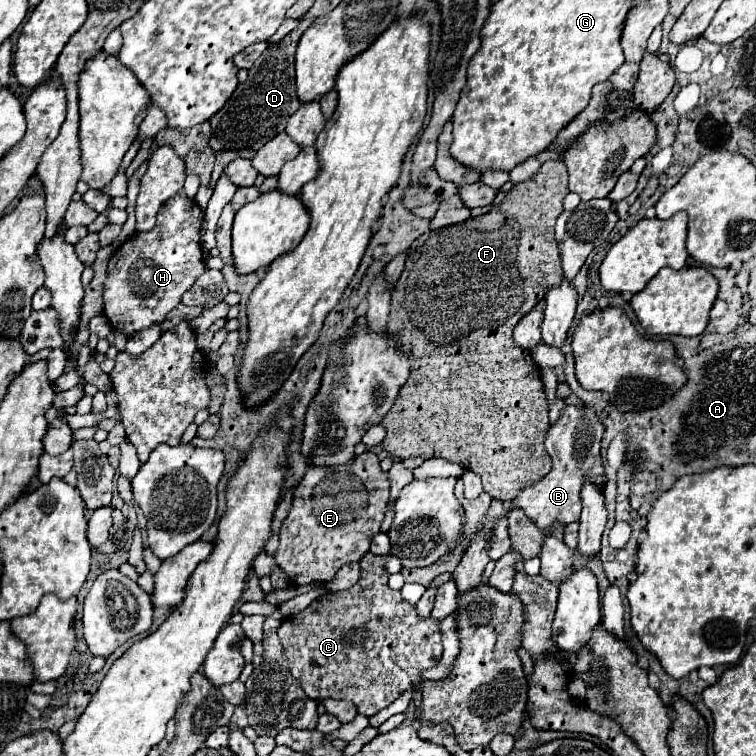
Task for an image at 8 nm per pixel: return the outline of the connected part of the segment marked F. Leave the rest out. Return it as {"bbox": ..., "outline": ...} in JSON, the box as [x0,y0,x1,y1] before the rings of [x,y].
{"bbox":[382,160,570,502],"outline":[[[546,160],[536,176],[532,176],[526,182],[514,184],[514,188],[506,194],[506,198],[500,204],[492,206],[490,212],[476,216],[476,218],[468,218],[462,224],[446,226],[440,230],[430,230],[430,232],[422,234],[420,238],[416,238],[416,242],[410,246],[408,258],[404,264],[404,272],[396,284],[394,292],[392,292],[390,318],[388,318],[388,326],[386,326],[386,330],[392,334],[392,338],[396,338],[398,354],[408,356],[408,360],[410,360],[410,376],[408,376],[406,384],[400,388],[390,412],[382,418],[382,426],[386,430],[386,438],[382,440],[382,448],[390,456],[400,458],[400,460],[406,460],[406,458],[424,458],[424,460],[442,458],[448,462],[462,464],[466,470],[480,474],[482,484],[484,484],[484,492],[488,492],[490,496],[500,498],[504,502],[512,502],[520,490],[532,486],[534,482],[542,480],[546,472],[550,472],[552,458],[546,454],[546,448],[544,448],[544,438],[546,438],[546,432],[550,428],[550,424],[548,424],[548,400],[544,394],[540,368],[530,358],[528,350],[514,346],[512,330],[518,324],[518,320],[522,320],[538,302],[544,300],[548,290],[558,288],[562,284],[564,274],[562,274],[562,266],[560,266],[558,246],[554,240],[554,224],[556,224],[556,218],[562,214],[562,200],[568,192],[570,190],[568,190],[566,164],[562,160]]]}

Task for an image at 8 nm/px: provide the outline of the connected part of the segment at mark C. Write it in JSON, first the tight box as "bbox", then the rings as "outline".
{"bbox":[278,554,442,716],"outline":[[[366,554],[360,560],[362,578],[344,592],[316,600],[300,616],[290,616],[278,628],[278,636],[288,660],[290,674],[302,684],[304,692],[316,698],[336,698],[350,700],[360,714],[372,716],[400,698],[406,690],[422,682],[422,674],[438,666],[442,658],[442,640],[440,630],[434,618],[418,618],[416,606],[402,600],[400,592],[388,586],[388,572],[384,568],[386,556]]]}

